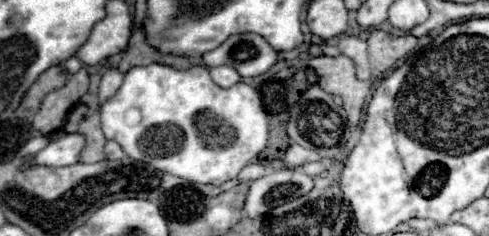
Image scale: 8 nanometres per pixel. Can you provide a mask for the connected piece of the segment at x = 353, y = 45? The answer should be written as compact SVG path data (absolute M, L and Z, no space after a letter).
M343 36L337 46L339 46L341 54L345 54L345 56L349 56L349 58L355 60L355 64L357 64L357 76L361 80L367 80L371 76L369 62L367 62L367 42L363 42L357 36Z

